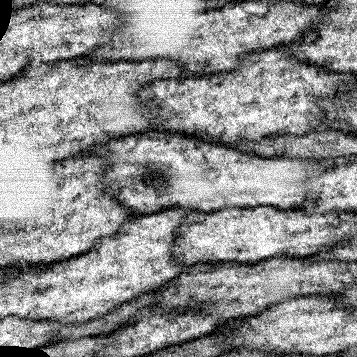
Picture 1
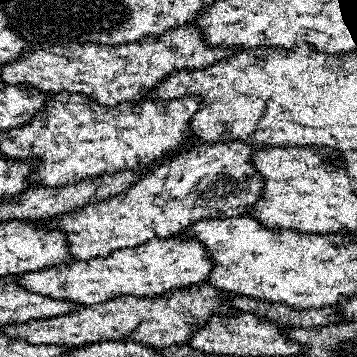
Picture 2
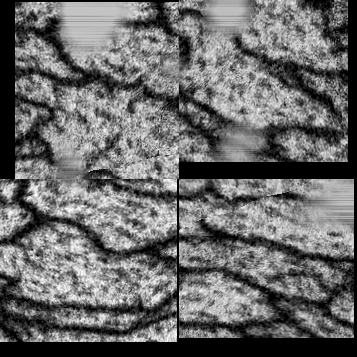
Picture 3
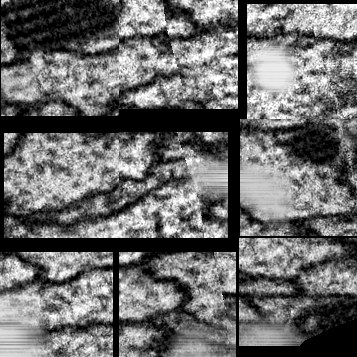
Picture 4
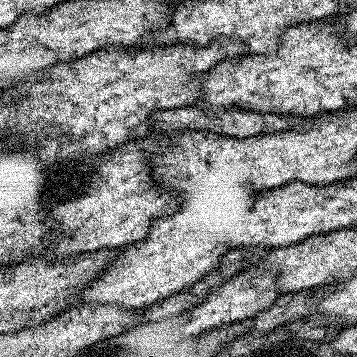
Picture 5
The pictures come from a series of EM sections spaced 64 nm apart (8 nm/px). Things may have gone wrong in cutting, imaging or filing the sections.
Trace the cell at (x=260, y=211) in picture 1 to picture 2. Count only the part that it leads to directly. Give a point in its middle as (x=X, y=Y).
(x=154, y=268)

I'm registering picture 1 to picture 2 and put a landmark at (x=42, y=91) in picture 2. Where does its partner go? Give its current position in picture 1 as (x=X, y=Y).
(x=301, y=40)

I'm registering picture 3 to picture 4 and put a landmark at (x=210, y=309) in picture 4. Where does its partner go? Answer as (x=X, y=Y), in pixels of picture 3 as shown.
(x=184, y=80)

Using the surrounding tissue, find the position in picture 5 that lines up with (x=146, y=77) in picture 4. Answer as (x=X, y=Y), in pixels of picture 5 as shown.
(x=191, y=41)

